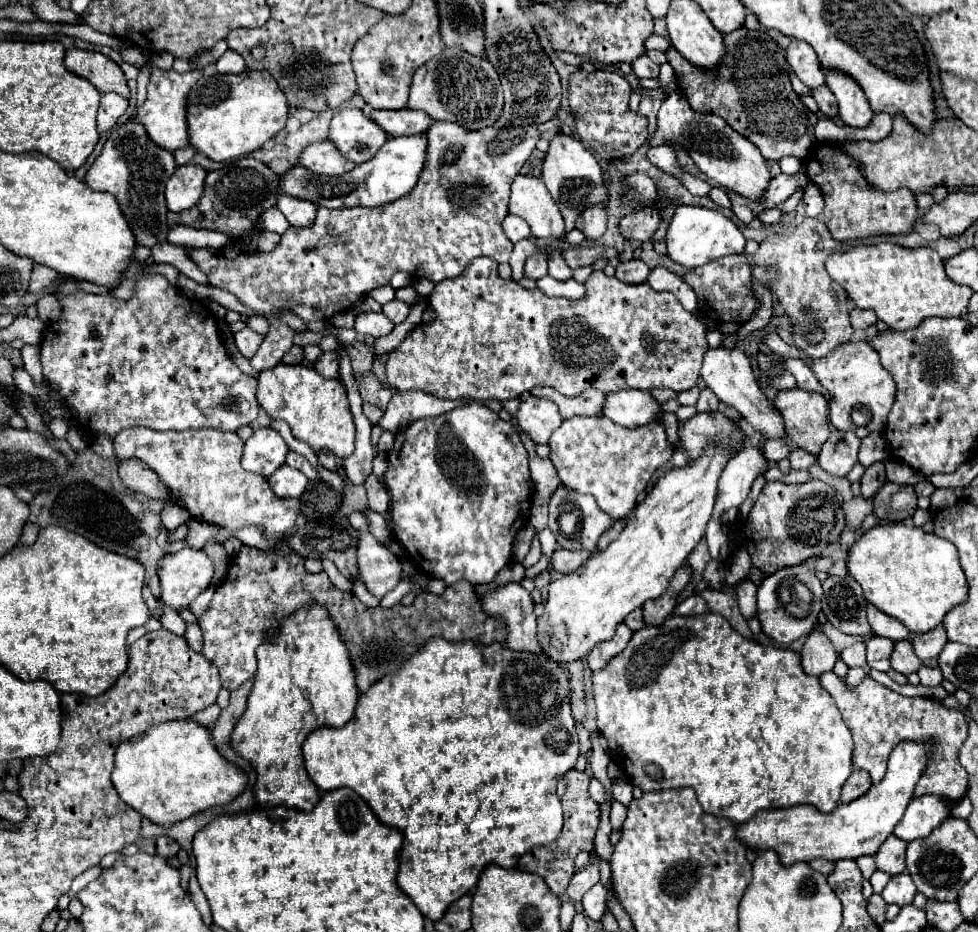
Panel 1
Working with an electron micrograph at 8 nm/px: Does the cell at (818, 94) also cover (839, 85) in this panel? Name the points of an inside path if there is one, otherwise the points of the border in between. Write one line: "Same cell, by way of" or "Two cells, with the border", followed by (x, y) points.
Two cells, with the border (826, 84), (830, 88), (830, 91), (832, 91), (832, 93), (836, 96), (837, 104), (839, 107), (838, 116)

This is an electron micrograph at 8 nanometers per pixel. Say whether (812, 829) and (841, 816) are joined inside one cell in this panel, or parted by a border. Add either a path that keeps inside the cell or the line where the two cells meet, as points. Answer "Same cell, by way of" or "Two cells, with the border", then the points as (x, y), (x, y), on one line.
Same cell, by way of (829, 828)

